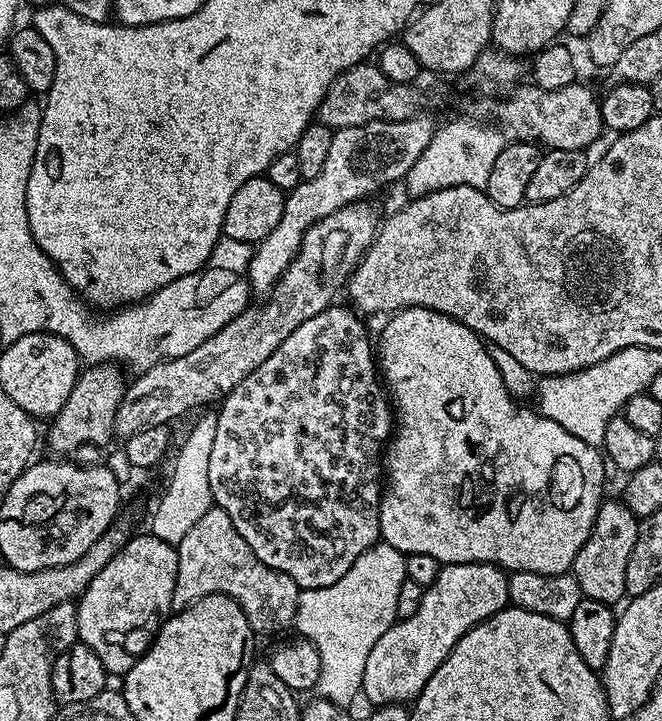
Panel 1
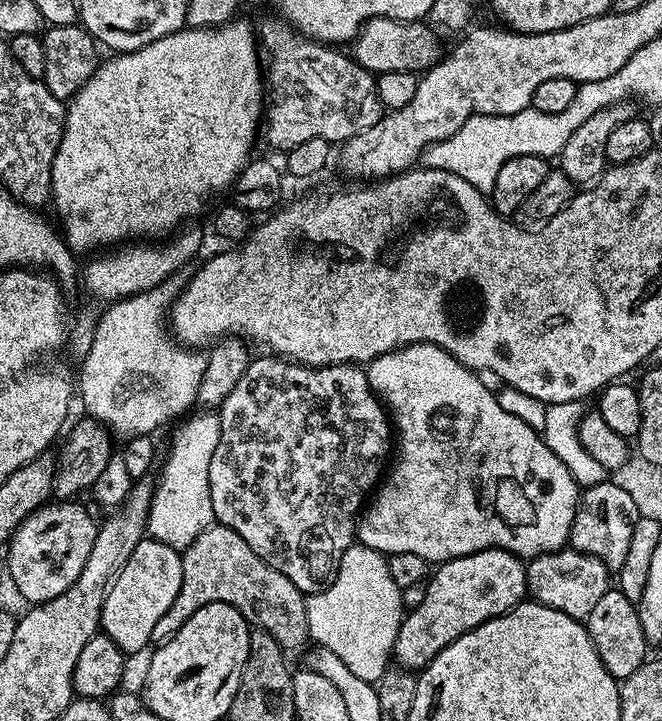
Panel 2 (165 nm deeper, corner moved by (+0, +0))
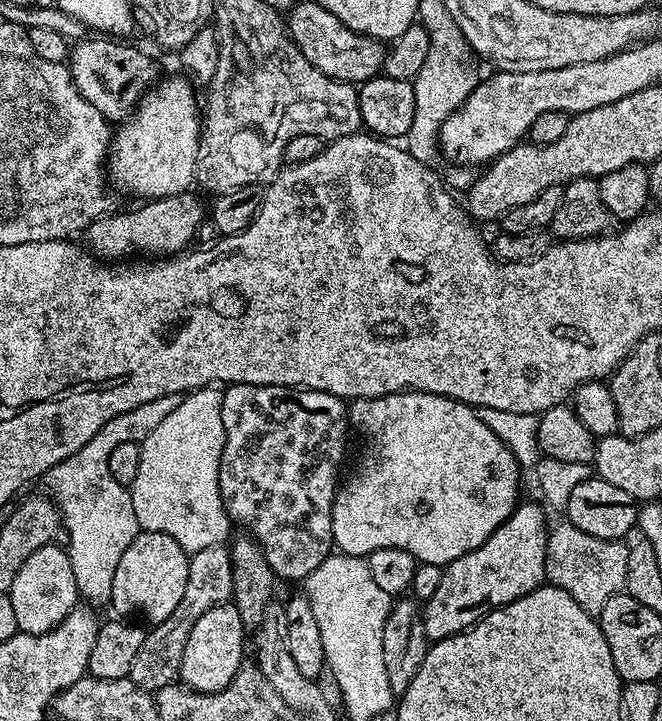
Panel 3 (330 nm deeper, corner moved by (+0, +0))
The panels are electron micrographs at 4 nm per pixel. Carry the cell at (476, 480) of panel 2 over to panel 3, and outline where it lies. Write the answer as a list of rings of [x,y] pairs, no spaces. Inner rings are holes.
[[[409,390],[386,394],[378,398],[358,398],[347,405],[347,410],[349,425],[364,439],[364,449],[360,452],[360,461],[357,462],[352,477],[348,481],[345,479],[337,487],[332,507],[332,542],[343,555],[366,558],[374,550],[386,550],[386,546],[394,546],[398,550],[406,550],[410,554],[414,554],[416,561],[421,564],[447,566],[450,562],[462,558],[467,552],[473,552],[478,546],[485,544],[490,538],[490,534],[494,534],[494,530],[498,530],[498,526],[502,526],[502,522],[506,522],[512,517],[512,512],[521,499],[520,475],[522,475],[522,469],[517,464],[514,454],[502,442],[502,438],[498,438],[498,434],[494,434],[494,430],[490,430],[490,426],[486,426],[486,422],[482,422],[482,418],[478,418],[476,409],[471,404],[463,404],[438,394]]]

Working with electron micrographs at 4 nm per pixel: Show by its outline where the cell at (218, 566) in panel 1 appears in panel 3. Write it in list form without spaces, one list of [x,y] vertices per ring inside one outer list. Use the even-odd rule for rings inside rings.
[[[219,544],[191,553],[186,574],[186,594],[182,594],[182,602],[174,606],[174,614],[170,614],[170,618],[145,631],[142,647],[138,649],[138,658],[134,658],[134,666],[130,666],[127,679],[133,680],[142,690],[153,694],[162,686],[173,683],[180,675],[186,638],[190,638],[194,622],[202,618],[206,610],[227,604],[231,600],[232,558],[229,549],[224,544]]]

